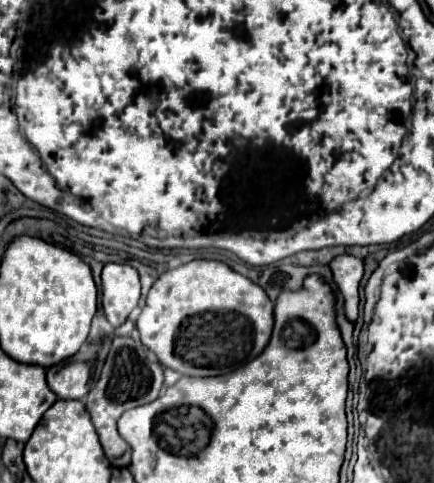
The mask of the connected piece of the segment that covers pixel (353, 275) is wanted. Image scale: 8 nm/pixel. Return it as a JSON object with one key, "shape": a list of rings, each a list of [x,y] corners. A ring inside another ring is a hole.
{"shape":[[[345,253],[335,257],[329,265],[335,283],[345,297],[345,313],[351,321],[355,321],[359,313],[359,283],[363,277],[363,261]]]}

